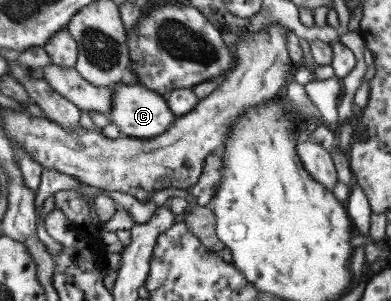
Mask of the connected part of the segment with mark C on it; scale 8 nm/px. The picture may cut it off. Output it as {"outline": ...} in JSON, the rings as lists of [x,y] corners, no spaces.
{"outline":[[[140,84],[132,86],[114,86],[114,106],[107,115],[108,119],[120,129],[123,136],[136,139],[150,139],[161,136],[168,132],[176,124],[176,116],[170,105],[168,105],[167,96],[160,95]]]}

